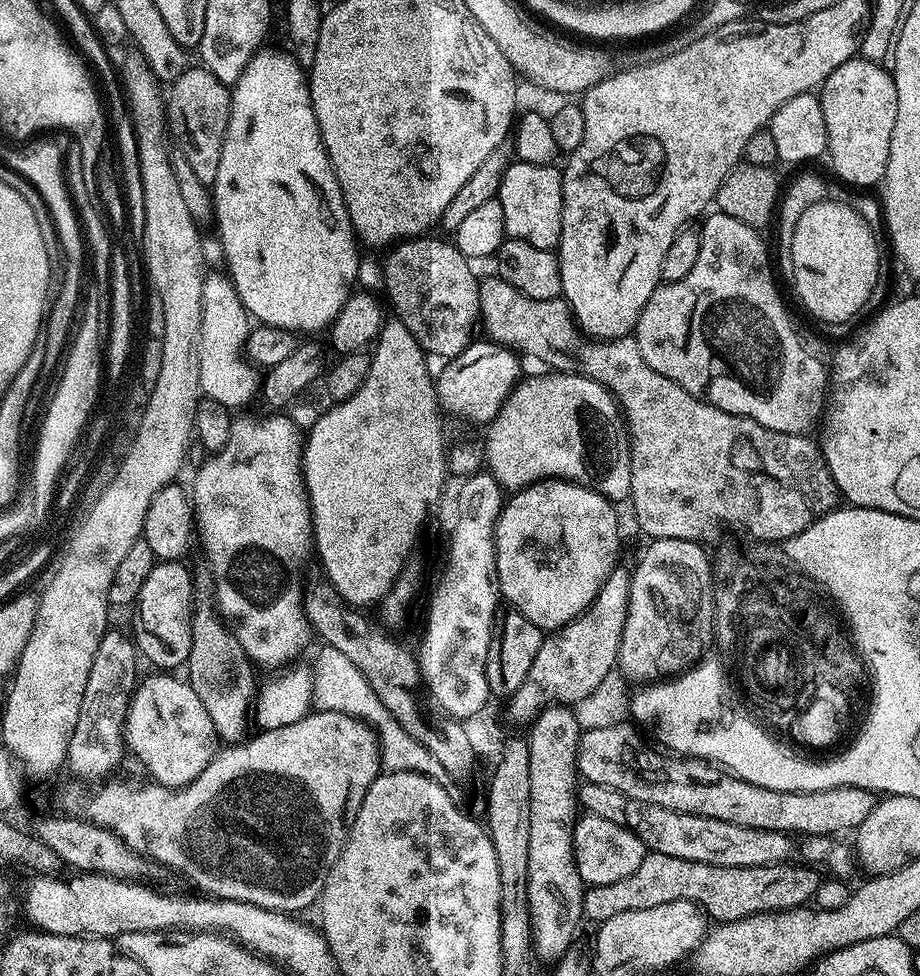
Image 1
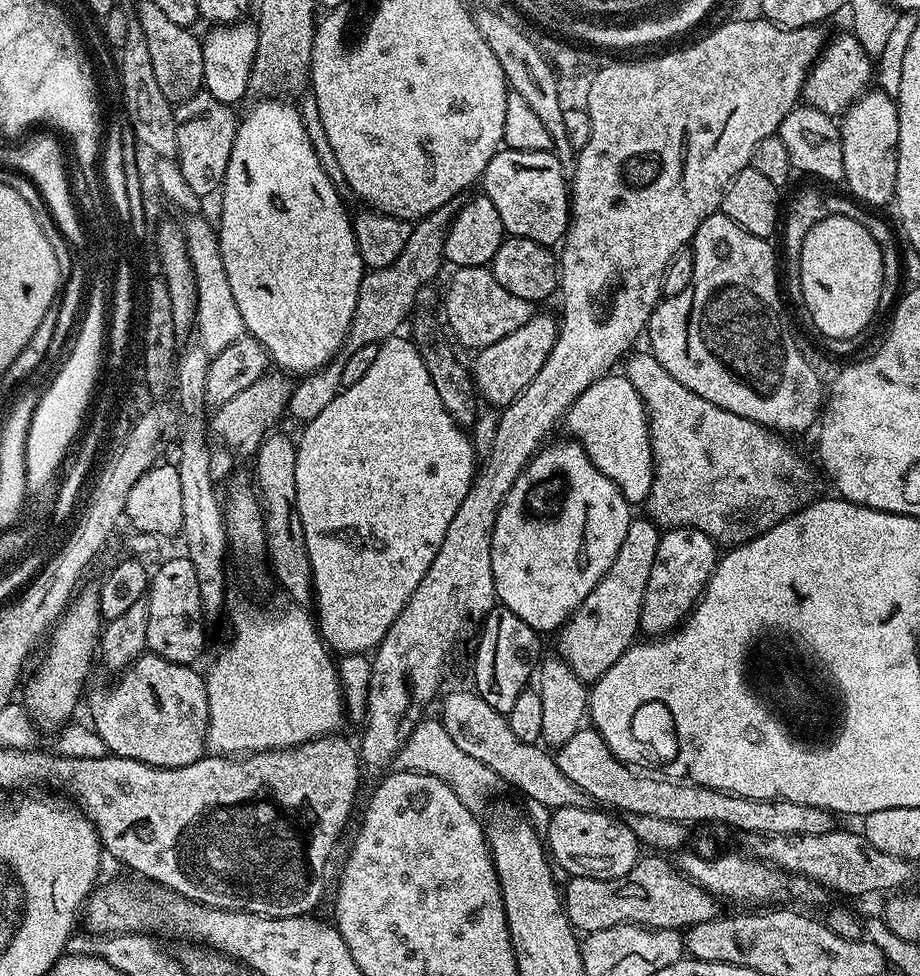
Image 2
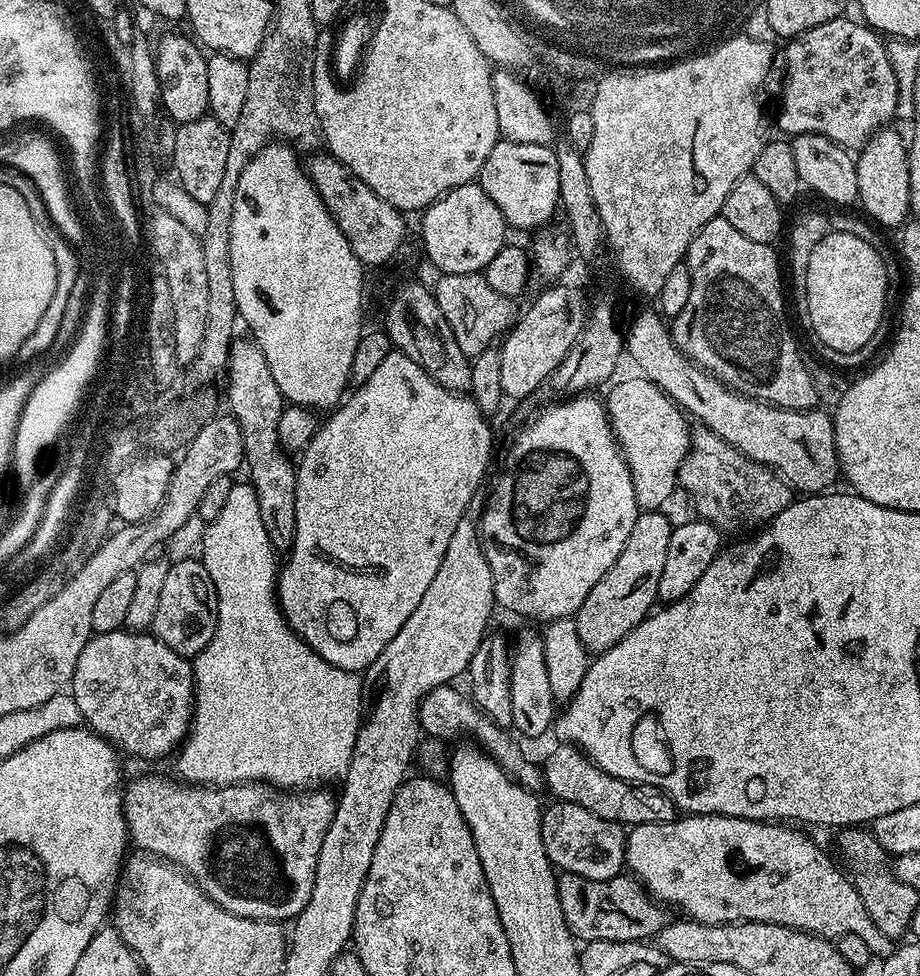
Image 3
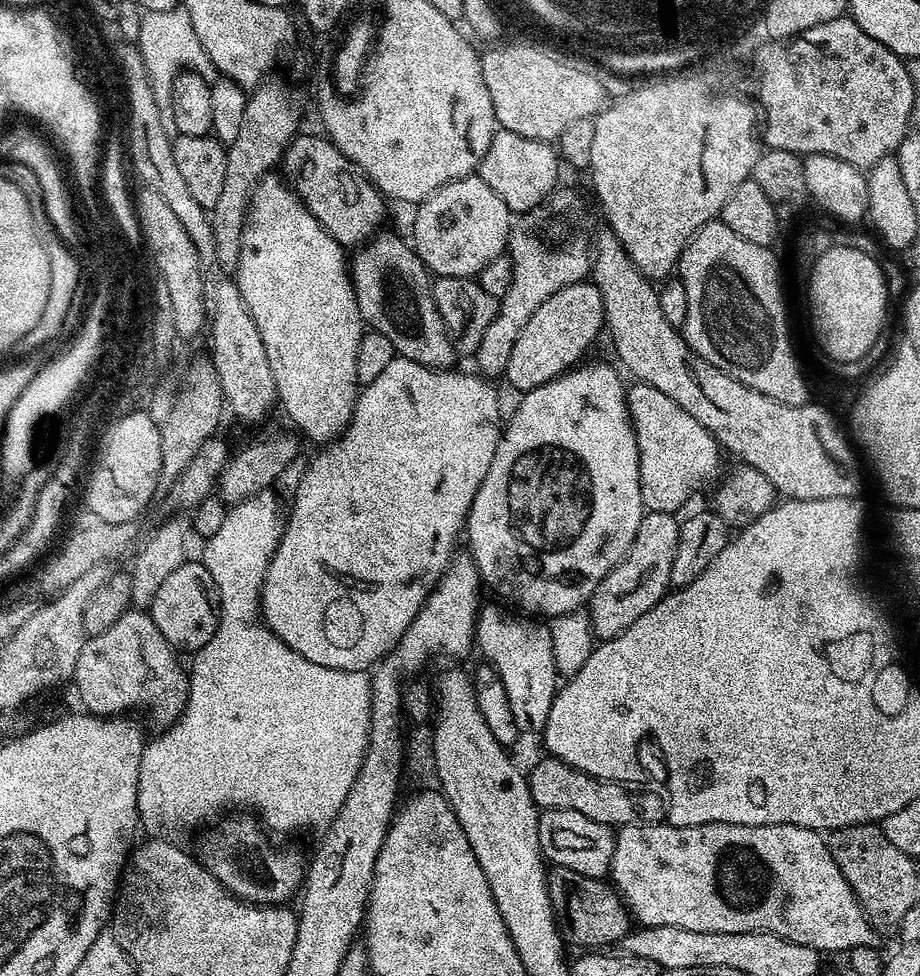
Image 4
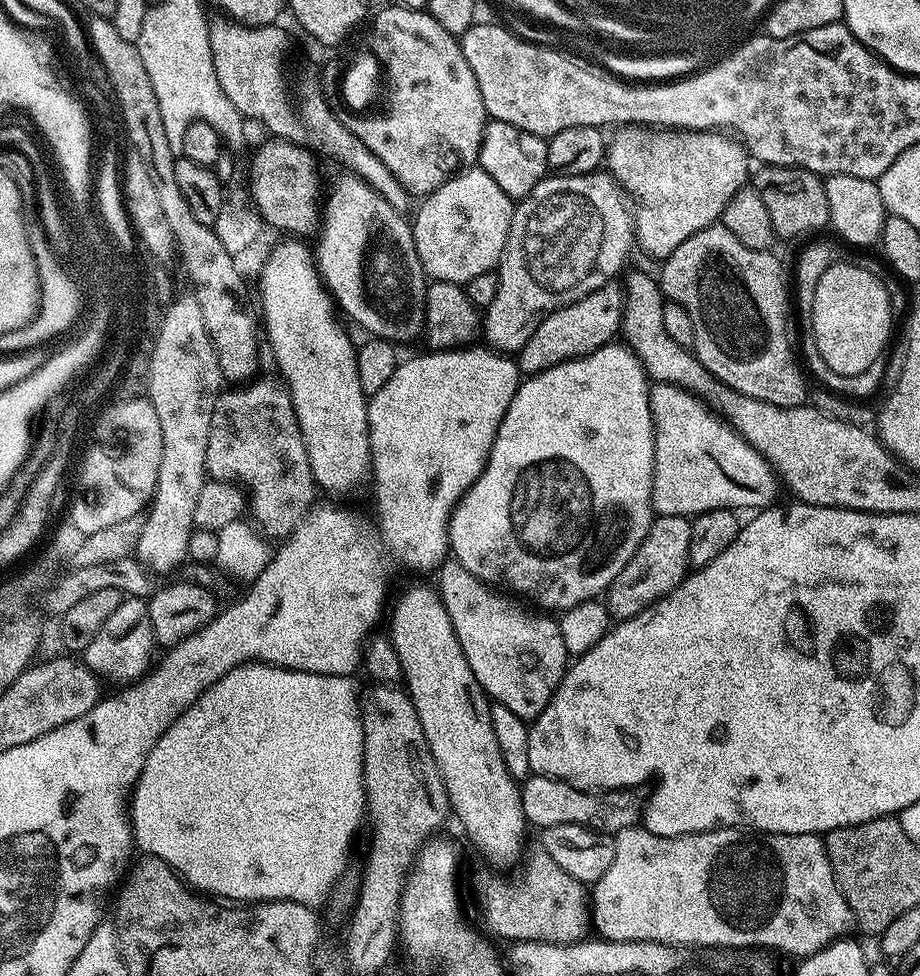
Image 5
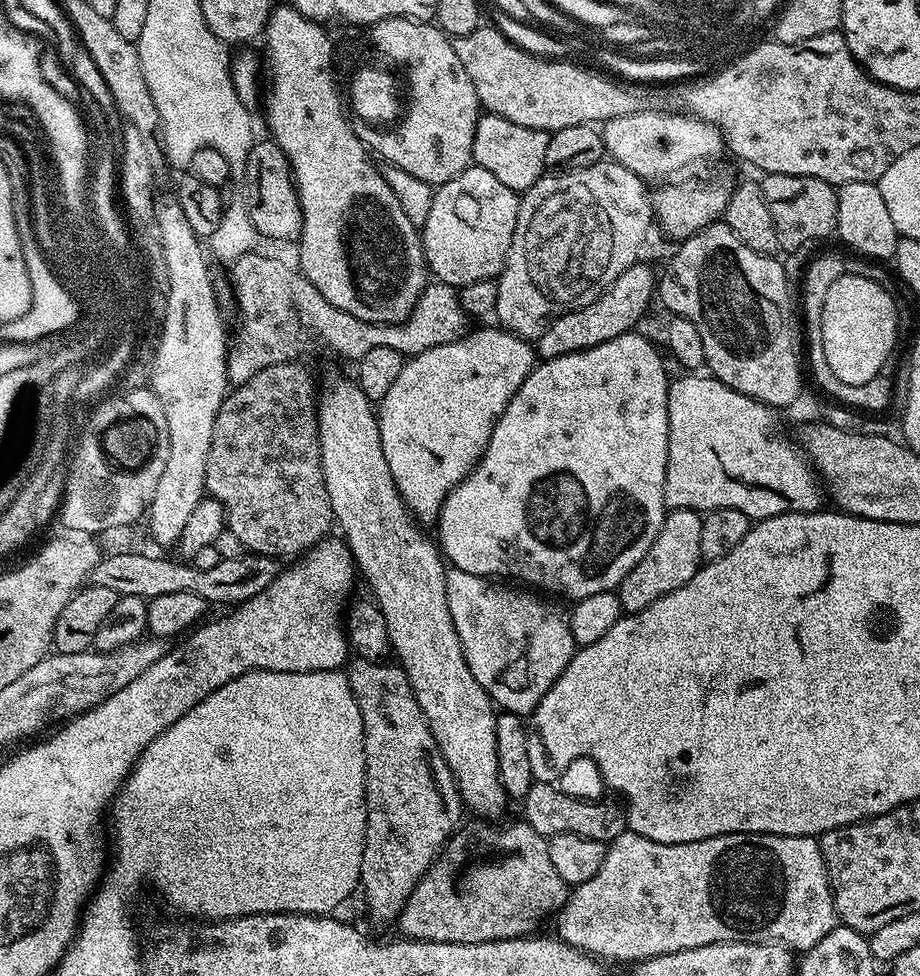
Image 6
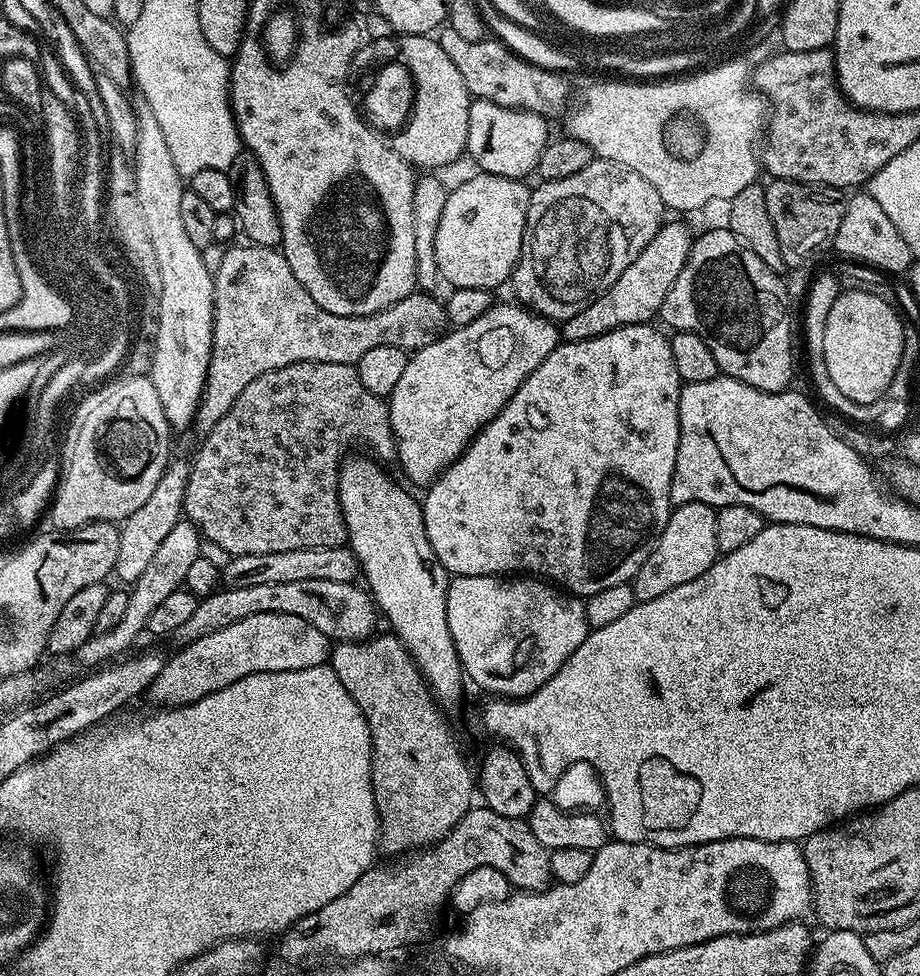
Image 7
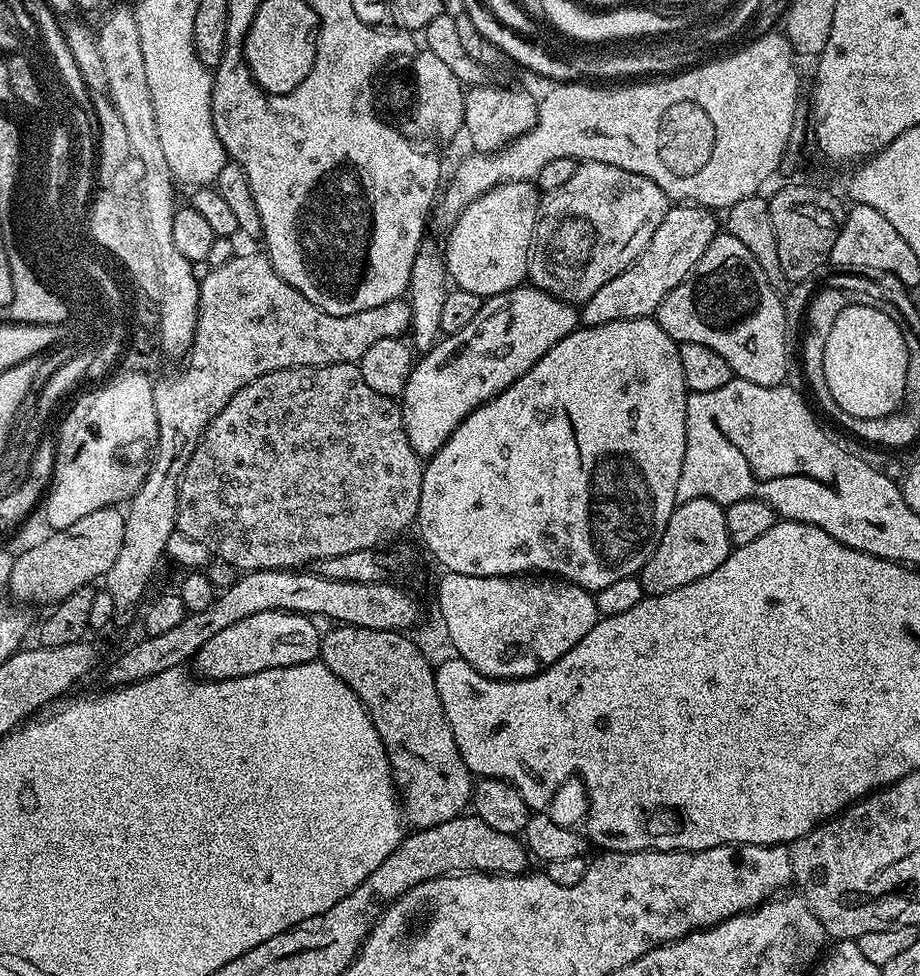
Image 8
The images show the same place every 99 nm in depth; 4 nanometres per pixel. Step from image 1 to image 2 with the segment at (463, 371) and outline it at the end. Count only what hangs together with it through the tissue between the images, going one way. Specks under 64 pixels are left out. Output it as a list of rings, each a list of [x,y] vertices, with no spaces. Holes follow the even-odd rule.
[[[533,314],[530,322],[518,326],[514,334],[506,334],[506,338],[498,338],[494,346],[486,346],[475,353],[476,361],[470,364],[473,380],[476,381],[476,391],[484,396],[489,405],[503,410],[510,402],[534,382],[534,374],[542,370],[546,358],[550,358],[550,350],[554,350],[554,342],[558,335],[558,320],[554,315],[540,316]]]

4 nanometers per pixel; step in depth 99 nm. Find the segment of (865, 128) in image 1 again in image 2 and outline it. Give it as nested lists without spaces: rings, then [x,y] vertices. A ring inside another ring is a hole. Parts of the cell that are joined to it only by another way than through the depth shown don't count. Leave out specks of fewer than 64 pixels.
[[[869,90],[849,104],[842,114],[839,126],[844,167],[843,183],[848,184],[847,191],[861,205],[871,206],[876,210],[880,210],[883,204],[891,205],[898,178],[898,110],[895,99],[889,93],[887,96],[884,92]]]

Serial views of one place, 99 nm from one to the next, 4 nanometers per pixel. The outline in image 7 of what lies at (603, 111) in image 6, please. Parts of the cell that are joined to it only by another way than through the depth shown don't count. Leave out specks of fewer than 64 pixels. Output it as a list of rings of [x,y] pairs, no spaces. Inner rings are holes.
[[[447,26],[439,29],[438,39],[442,50],[446,50],[450,62],[458,66],[458,74],[462,74],[462,82],[466,82],[468,91],[475,99],[489,100],[498,106],[526,110],[549,118],[565,115],[569,107],[568,95],[572,92],[567,75],[523,60],[499,39],[485,38],[478,42],[469,42],[467,38],[461,38],[453,28]]]

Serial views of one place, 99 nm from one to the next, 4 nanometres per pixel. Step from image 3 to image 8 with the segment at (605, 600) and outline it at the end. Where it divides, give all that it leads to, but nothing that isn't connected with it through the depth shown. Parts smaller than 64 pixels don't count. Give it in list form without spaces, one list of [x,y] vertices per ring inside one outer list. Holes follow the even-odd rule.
[[[694,498],[677,503],[666,522],[666,530],[638,573],[640,585],[649,596],[670,594],[678,586],[690,586],[698,578],[706,578],[710,570],[718,570],[726,562],[734,545],[726,530],[725,505],[706,498]]]

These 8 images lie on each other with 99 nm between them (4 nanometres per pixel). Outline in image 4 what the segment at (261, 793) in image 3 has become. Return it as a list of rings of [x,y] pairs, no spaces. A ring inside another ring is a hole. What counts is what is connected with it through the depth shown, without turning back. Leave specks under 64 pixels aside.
[[[251,815],[248,816],[230,817],[213,834],[212,841],[198,852],[199,859],[213,878],[240,900],[248,904],[287,905],[288,899],[301,891],[306,875],[306,860],[292,848],[272,852],[269,833]]]

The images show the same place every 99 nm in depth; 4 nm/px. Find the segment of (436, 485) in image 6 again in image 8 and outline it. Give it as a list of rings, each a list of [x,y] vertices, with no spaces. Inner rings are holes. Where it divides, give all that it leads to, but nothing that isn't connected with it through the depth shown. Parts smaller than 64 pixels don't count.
[[[521,286],[503,296],[487,297],[466,330],[441,339],[412,369],[402,397],[406,438],[410,438],[412,449],[421,458],[431,458],[475,408],[518,382],[542,354],[576,331],[579,324],[577,305],[554,298],[540,288]],[[456,352],[461,352],[465,360],[455,364],[452,359]],[[468,380],[488,381],[468,384]]]

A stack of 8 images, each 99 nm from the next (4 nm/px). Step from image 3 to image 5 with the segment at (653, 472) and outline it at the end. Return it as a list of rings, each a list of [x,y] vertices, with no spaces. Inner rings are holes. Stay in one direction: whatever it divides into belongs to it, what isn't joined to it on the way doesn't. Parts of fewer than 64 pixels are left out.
[[[653,383],[648,390],[648,402],[650,404],[650,414],[652,415],[652,437],[654,438],[654,474],[652,475],[652,506],[661,516],[686,516],[695,518],[701,516],[704,512],[718,510],[719,508],[731,508],[741,510],[740,508],[752,508],[751,510],[763,510],[769,506],[775,505],[776,484],[778,488],[778,477],[768,465],[768,459],[758,450],[754,450],[744,439],[739,436],[734,429],[726,423],[723,423],[719,416],[708,407],[704,401],[700,400],[684,388],[679,388],[673,384]]]

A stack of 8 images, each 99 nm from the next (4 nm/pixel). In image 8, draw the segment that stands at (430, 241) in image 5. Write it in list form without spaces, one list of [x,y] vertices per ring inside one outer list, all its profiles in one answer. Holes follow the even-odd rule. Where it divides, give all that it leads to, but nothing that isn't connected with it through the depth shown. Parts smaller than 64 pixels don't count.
[[[519,180],[499,184],[482,194],[474,202],[470,202],[462,210],[456,223],[451,225],[448,245],[442,248],[447,275],[455,287],[470,290],[470,294],[478,294],[481,298],[503,296],[512,288],[519,288],[528,280],[528,257],[532,254],[532,246],[536,238],[536,217],[540,215],[540,197],[535,183]]]

